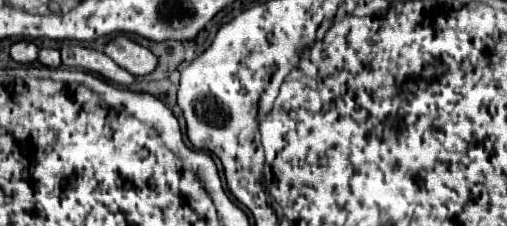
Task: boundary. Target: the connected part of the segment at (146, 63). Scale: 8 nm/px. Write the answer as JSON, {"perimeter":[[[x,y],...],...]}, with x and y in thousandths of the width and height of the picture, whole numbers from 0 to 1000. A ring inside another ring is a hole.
{"perimeter":[[[233,150],[209,186],[205,239],[213,239],[233,292],[264,336],[292,327],[308,301],[308,248],[292,212],[260,186],[249,150]]]}

